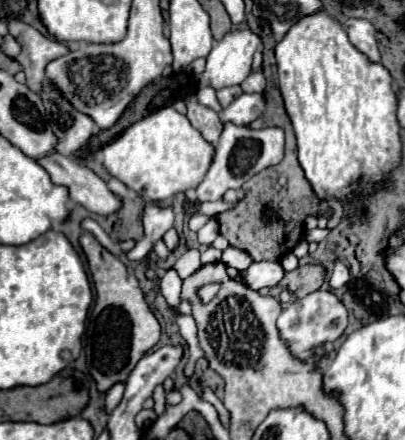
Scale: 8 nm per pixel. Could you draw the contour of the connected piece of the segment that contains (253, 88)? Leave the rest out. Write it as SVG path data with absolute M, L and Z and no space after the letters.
M253 71L243 83L241 83L241 89L245 93L263 93L265 89L265 77L261 71Z

